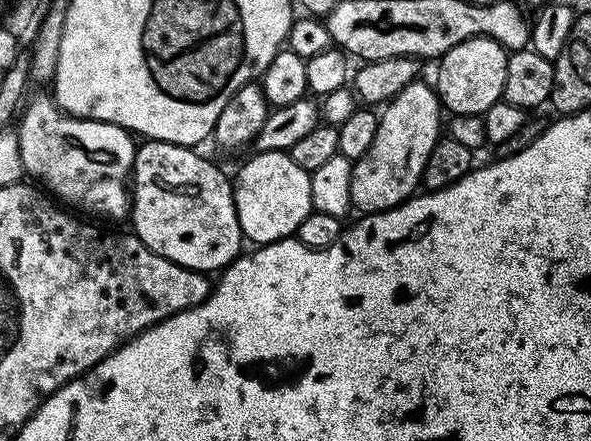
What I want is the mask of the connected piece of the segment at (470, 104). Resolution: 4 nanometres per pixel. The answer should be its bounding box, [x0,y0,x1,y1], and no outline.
[433,35,508,115]

